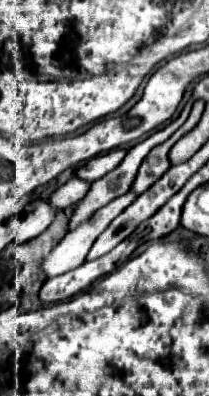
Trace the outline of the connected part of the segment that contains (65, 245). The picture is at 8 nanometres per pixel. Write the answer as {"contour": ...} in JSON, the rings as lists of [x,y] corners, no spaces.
{"contour":[[[128,191],[126,195],[110,201],[106,207],[102,207],[98,213],[94,213],[90,219],[86,219],[86,223],[82,223],[82,227],[76,227],[74,231],[70,231],[62,243],[58,243],[52,253],[44,259],[42,263],[42,271],[48,277],[56,277],[62,275],[70,269],[76,269],[78,265],[82,265],[86,261],[86,255],[92,247],[92,243],[98,239],[98,235],[110,225],[110,221],[114,217],[118,217],[138,195],[134,191]]]}

